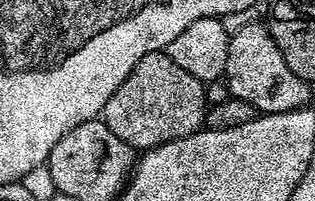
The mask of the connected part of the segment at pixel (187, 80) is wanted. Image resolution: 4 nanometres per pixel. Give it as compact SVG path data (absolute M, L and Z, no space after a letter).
M164 52L148 54L131 68L131 76L115 88L111 100L107 100L103 111L103 121L119 140L123 140L128 146L133 147L134 151L144 152L153 150L157 146L167 144L171 140L180 140L202 129L207 113L207 103L205 100L205 83L200 82L191 72L186 72L171 60L171 56Z

